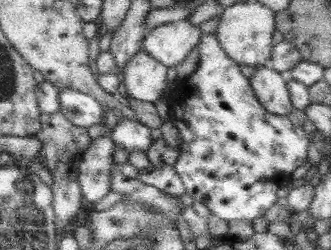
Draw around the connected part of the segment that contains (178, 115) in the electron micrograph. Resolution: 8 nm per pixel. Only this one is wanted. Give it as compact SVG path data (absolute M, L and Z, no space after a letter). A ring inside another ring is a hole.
M215 33L203 35L198 46L200 52L198 69L189 78L177 80L176 87L172 91L174 97L172 97L170 107L173 107L173 114L177 124L182 127L181 137L183 139L179 148L180 157L178 157L178 161L174 166L176 173L183 181L188 196L204 204L211 214L218 216L220 219L224 219L227 222L239 222L242 220L254 221L258 217L264 218L267 212L278 203L278 189L288 186L292 182L292 172L296 171L301 165L304 165L304 162L308 159L308 149L310 149L312 134L306 133L301 125L294 125L288 119L288 116L277 116L275 112L268 111L268 108L264 107L264 104L256 97L254 88L251 86L251 81L243 74L241 65L236 63L236 60L232 59L227 54L227 51L224 51L219 36Z

